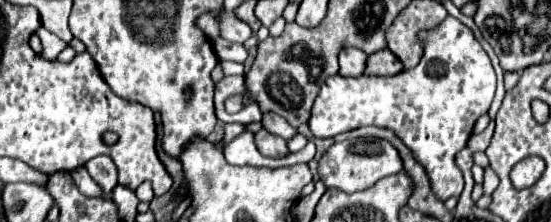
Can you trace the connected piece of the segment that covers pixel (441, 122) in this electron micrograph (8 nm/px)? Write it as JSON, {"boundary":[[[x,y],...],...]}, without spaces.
{"boundary":[[[446,16],[442,24],[430,30],[422,30],[420,42],[424,48],[422,60],[416,68],[410,68],[408,72],[400,72],[396,76],[386,76],[386,78],[378,78],[378,76],[344,78],[340,74],[330,76],[330,80],[326,80],[326,84],[322,86],[314,102],[308,126],[314,138],[334,138],[336,134],[356,130],[362,126],[378,126],[378,128],[388,128],[396,132],[396,136],[412,150],[414,160],[426,170],[434,196],[440,202],[446,202],[450,196],[458,198],[462,194],[464,178],[456,164],[456,154],[466,146],[472,134],[474,122],[488,112],[494,98],[494,90],[496,90],[496,74],[488,54],[482,50],[472,30],[460,24],[452,16]]]}

